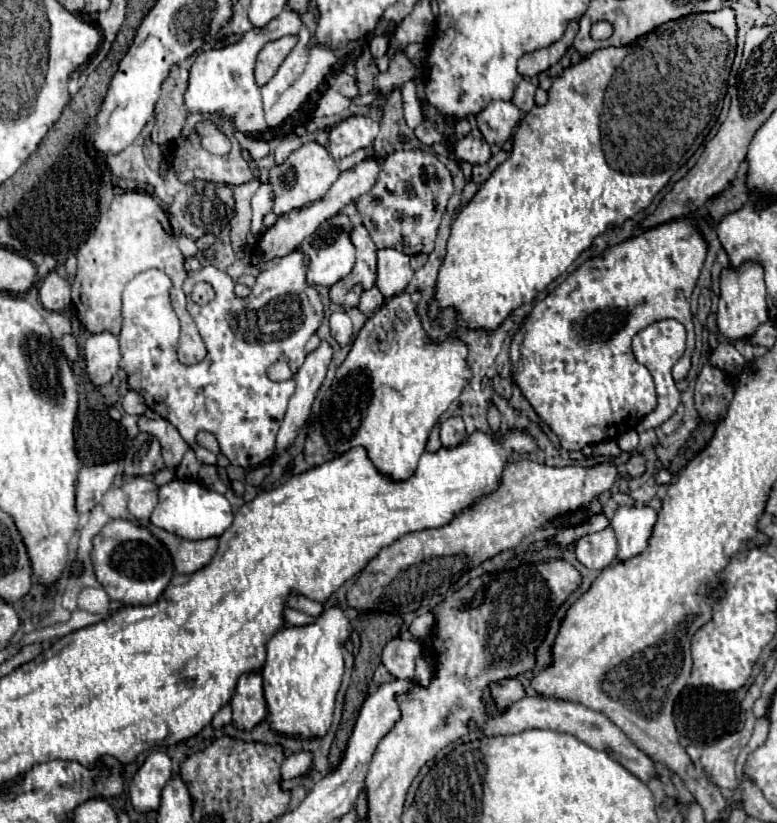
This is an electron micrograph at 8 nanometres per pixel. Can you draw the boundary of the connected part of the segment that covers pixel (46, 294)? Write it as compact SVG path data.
M50 272L40 286L40 302L48 310L64 310L70 306L70 286L56 272Z

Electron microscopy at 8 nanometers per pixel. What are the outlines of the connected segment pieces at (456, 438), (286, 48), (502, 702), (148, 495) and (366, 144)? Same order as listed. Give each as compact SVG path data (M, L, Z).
M454 416L454 418L448 418L440 424L440 440L442 440L444 448L456 448L466 438L468 438L468 434L466 434L462 418Z
M284 36L274 42L268 42L256 60L256 84L264 86L266 82L272 80L284 58L290 54L290 50L296 46L298 38L296 36Z
M506 678L506 680L500 680L500 682L490 684L490 696L492 696L496 708L502 712L512 702L518 702L518 700L524 698L524 688L522 688L522 684L518 680Z
M136 476L132 480L126 480L122 490L128 494L128 512L132 518L140 522L148 522L152 510L158 504L156 490L158 486L150 478Z
M350 116L330 130L328 152L334 160L350 156L360 148L370 148L380 132L380 124L366 116Z

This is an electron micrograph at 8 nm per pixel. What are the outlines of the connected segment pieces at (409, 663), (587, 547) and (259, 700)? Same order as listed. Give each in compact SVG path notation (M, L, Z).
M394 638L386 644L382 652L382 664L394 678L412 678L414 662L420 654L420 646L414 640L404 642L400 638Z
M608 526L602 532L582 538L576 546L576 558L588 570L604 570L616 560L616 538Z
M260 674L240 676L230 706L232 706L232 724L238 730L254 730L266 718L262 676Z

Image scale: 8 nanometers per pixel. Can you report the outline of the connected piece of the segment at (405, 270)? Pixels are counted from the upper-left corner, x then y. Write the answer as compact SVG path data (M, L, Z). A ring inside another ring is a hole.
M382 248L378 250L378 262L376 286L380 286L380 292L386 298L404 292L414 276L410 268L410 256L394 248Z

